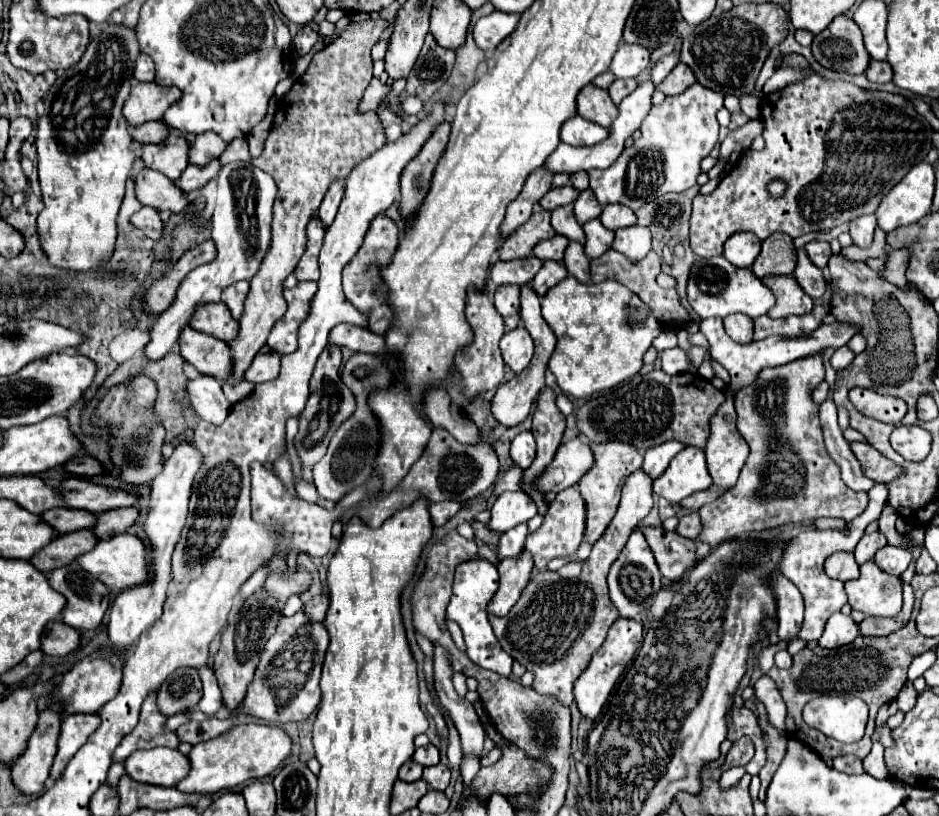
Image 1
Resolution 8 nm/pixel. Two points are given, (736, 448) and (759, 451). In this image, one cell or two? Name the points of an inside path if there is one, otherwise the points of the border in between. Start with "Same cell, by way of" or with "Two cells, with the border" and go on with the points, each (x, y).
Two cells, with the border (716, 499), (736, 485), (742, 467), (744, 467), (746, 459), (750, 456), (749, 445), (738, 431), (736, 425), (737, 413), (733, 396)

